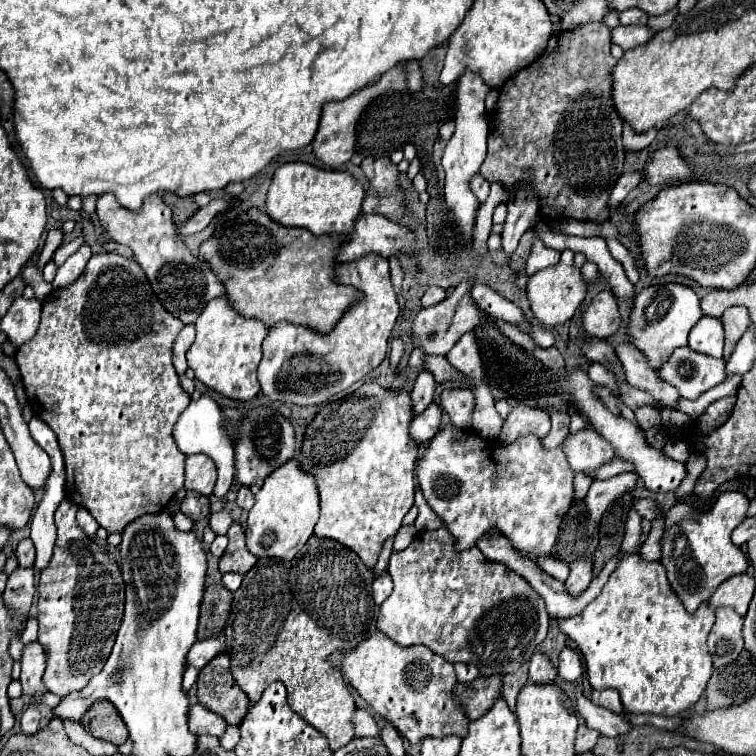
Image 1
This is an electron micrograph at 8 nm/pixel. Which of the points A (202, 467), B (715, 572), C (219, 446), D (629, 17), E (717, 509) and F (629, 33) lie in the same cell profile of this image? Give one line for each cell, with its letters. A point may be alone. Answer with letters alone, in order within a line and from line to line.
A
B E
C
D
F

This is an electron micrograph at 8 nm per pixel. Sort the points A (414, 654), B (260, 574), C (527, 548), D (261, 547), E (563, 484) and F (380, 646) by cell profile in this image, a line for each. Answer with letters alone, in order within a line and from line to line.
A F
B
C E
D

